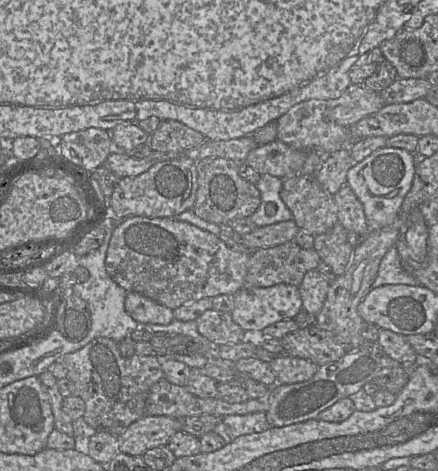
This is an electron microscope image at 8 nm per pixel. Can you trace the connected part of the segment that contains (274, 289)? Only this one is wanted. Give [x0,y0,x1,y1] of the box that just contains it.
[231,283,301,331]

